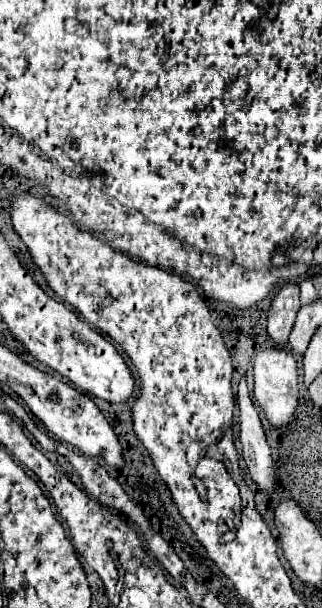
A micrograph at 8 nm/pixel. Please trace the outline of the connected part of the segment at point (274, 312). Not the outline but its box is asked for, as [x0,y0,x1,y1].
[267,285,299,343]

